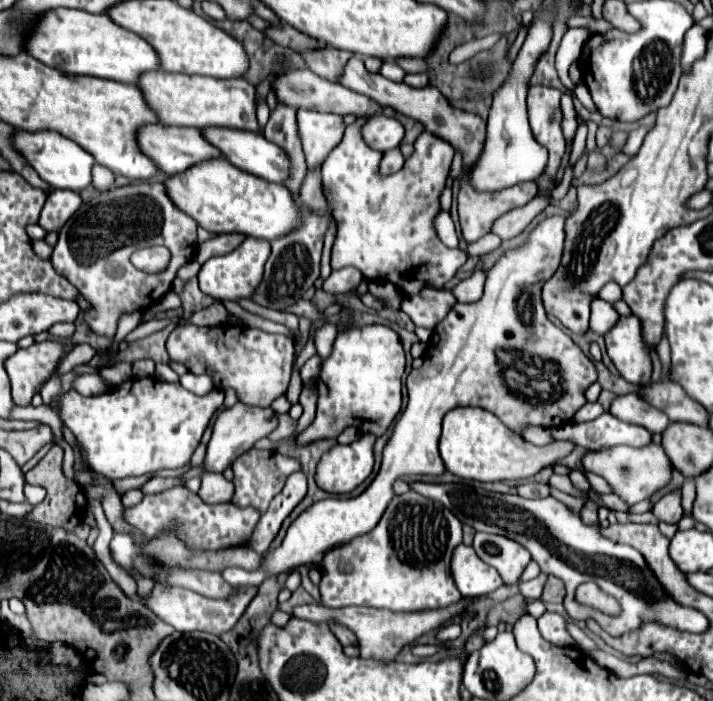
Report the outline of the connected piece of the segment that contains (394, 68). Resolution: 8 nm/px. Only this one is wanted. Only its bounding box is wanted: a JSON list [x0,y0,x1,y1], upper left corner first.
[380,60,404,82]

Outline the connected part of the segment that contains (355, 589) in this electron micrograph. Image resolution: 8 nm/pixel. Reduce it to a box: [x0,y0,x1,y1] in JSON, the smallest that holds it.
[320,490,462,612]

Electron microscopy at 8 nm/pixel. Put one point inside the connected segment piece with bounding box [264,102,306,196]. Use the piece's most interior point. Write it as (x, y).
(281, 129)

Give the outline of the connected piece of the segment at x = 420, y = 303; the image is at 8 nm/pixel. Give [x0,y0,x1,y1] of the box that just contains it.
[400,288,456,330]

